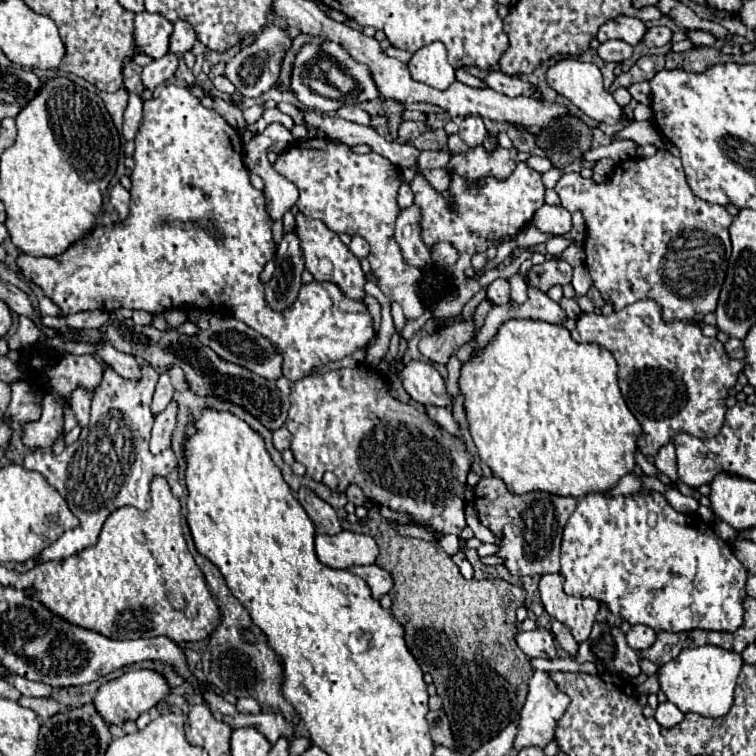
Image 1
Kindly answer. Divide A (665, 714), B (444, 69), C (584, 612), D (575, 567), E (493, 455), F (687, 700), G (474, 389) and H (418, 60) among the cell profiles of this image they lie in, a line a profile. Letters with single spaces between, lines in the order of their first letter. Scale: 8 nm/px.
A
B H
C
D
E G
F

